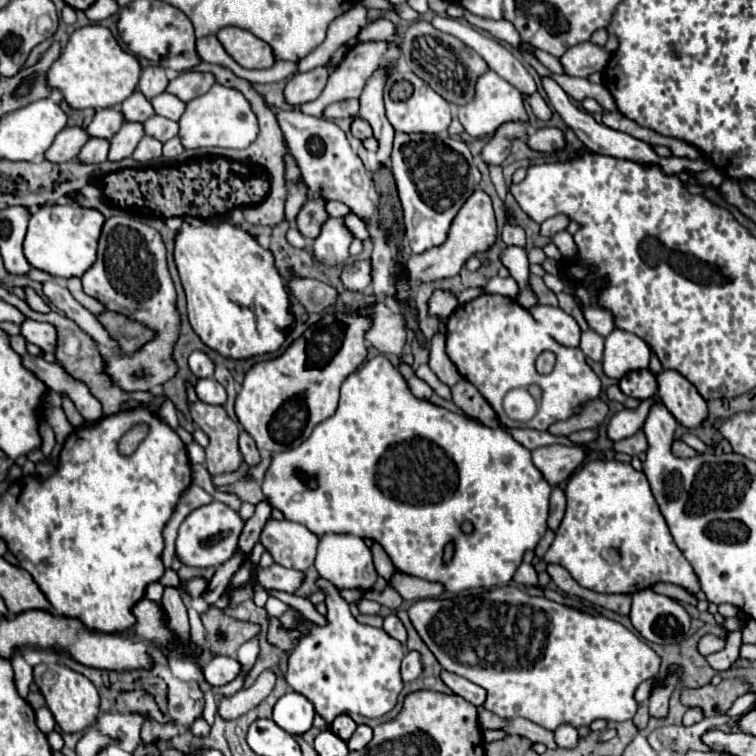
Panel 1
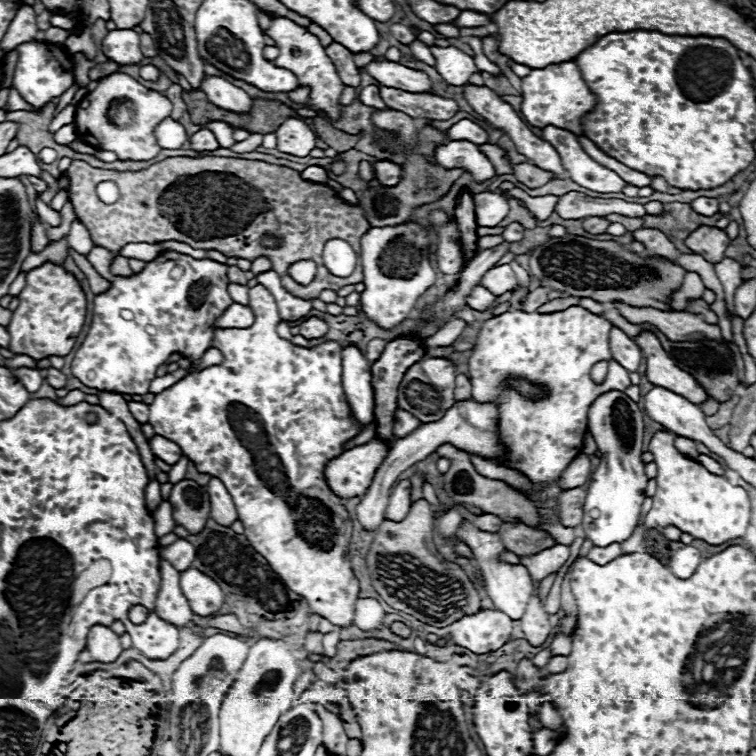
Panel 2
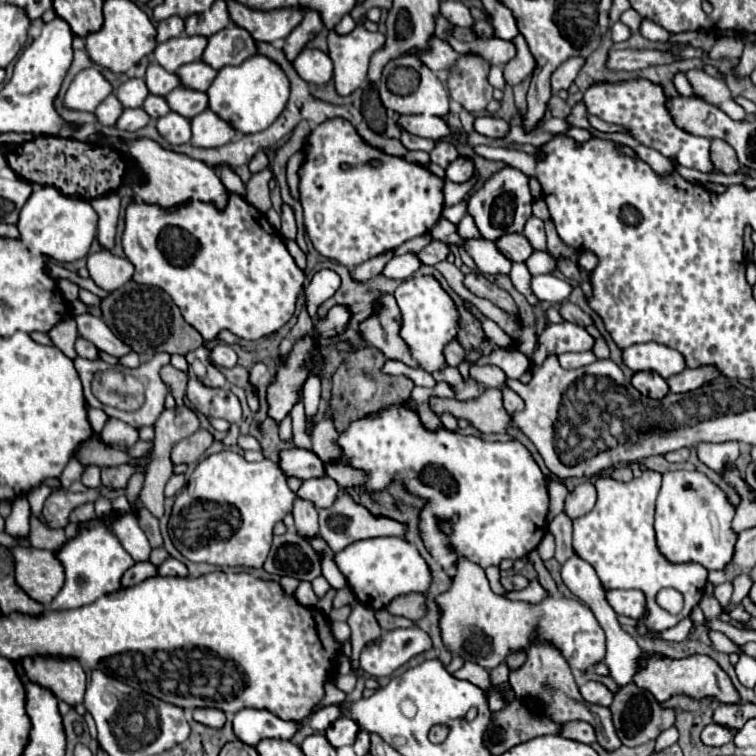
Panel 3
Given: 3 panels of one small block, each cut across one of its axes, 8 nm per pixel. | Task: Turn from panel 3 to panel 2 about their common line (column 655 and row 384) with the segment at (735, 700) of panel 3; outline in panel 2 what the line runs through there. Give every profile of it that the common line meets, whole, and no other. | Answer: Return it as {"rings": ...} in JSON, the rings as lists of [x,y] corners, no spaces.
{"rings":[[[642,332],[634,338],[638,342],[644,358],[646,358],[646,378],[654,386],[662,386],[668,390],[674,390],[676,394],[682,394],[686,400],[694,404],[702,404],[706,400],[706,392],[696,384],[696,380],[680,370],[674,360],[664,352],[660,346],[660,340],[650,334]]]}

